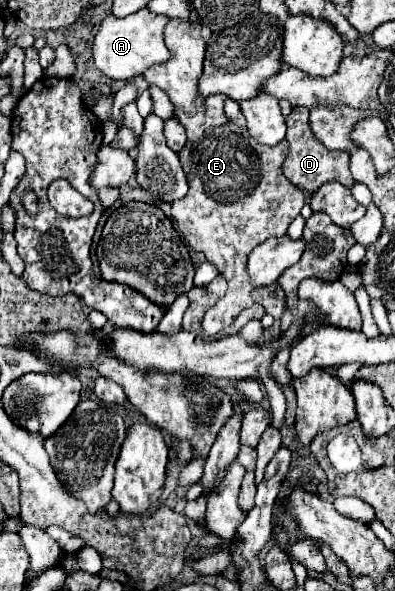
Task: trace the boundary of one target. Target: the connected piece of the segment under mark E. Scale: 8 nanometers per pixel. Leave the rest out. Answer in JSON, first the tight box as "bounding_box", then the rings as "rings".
{"bounding_box":[143,19,305,337],"rings":[[[169,19],[165,25],[165,45],[171,51],[171,59],[149,67],[143,77],[149,85],[163,89],[175,105],[175,117],[187,131],[187,145],[179,151],[179,161],[185,169],[189,191],[183,199],[171,203],[171,216],[180,236],[195,249],[205,253],[219,273],[227,279],[229,289],[203,317],[201,329],[205,335],[215,337],[227,329],[235,317],[259,303],[277,321],[285,313],[285,293],[279,285],[267,285],[255,289],[249,283],[245,269],[247,255],[267,241],[269,237],[283,237],[289,223],[299,215],[305,205],[305,195],[281,173],[281,165],[287,157],[287,141],[275,147],[257,143],[245,129],[229,123],[223,113],[225,95],[211,95],[207,99],[197,95],[197,79],[203,71],[205,41],[201,37],[199,21]]]}

